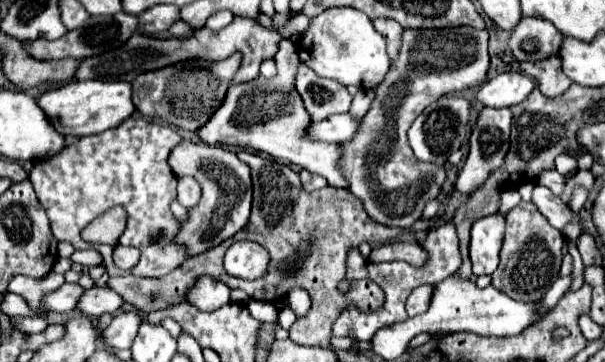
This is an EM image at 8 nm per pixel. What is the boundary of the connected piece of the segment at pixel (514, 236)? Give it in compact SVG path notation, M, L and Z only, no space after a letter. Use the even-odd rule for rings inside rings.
M520 203L506 213L506 233L500 251L500 265L492 273L492 285L512 299L520 301L540 301L544 299L550 285L556 281L560 263L564 237L558 229L548 225L546 217L532 203Z

